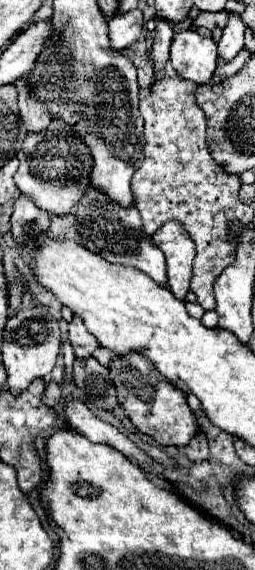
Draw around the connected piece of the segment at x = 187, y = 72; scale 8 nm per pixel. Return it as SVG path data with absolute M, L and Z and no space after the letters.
M194 30L174 36L170 46L170 64L178 76L196 84L210 82L218 62L218 46L212 38L204 38Z

